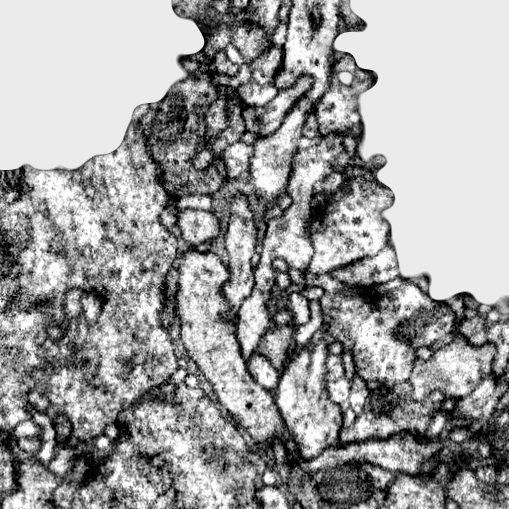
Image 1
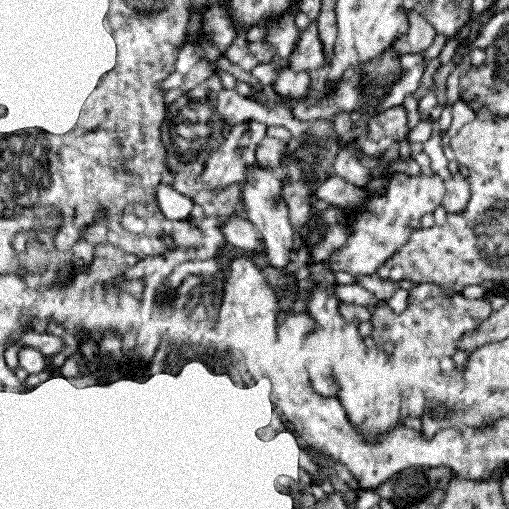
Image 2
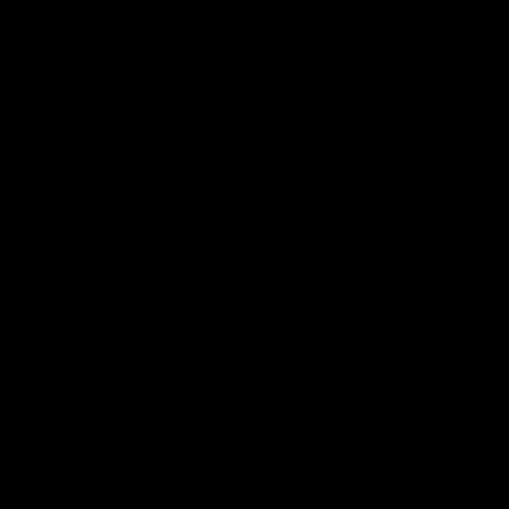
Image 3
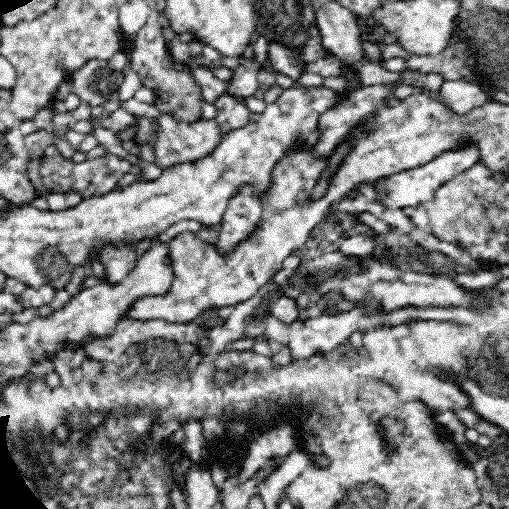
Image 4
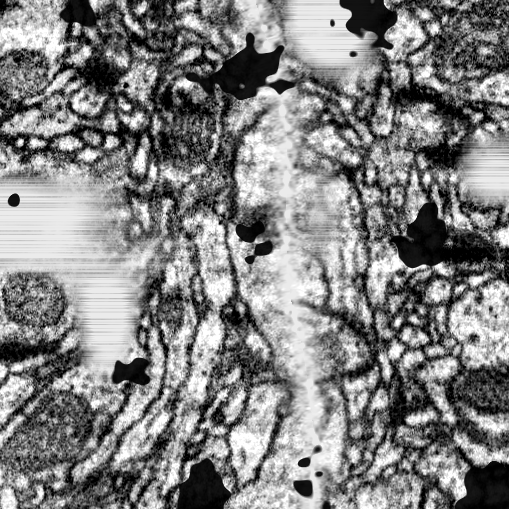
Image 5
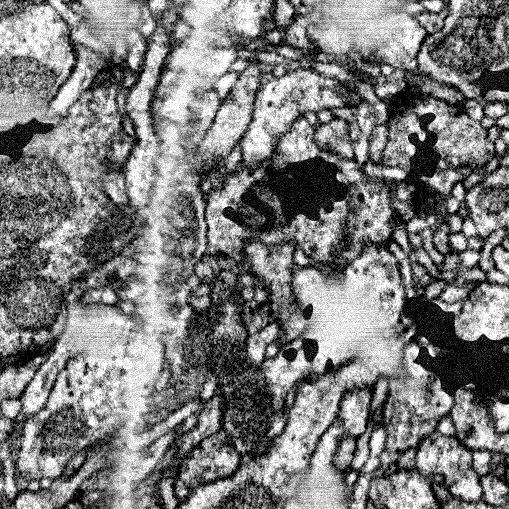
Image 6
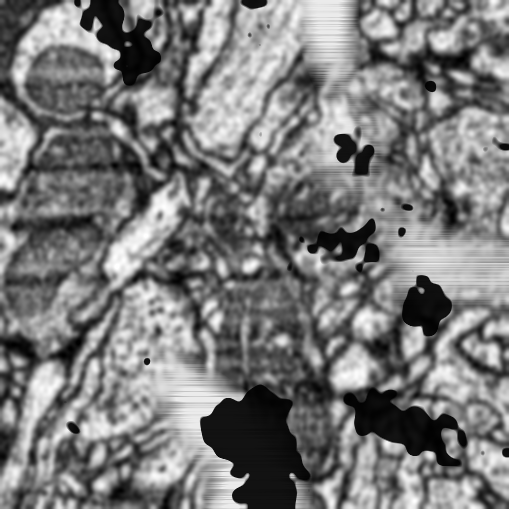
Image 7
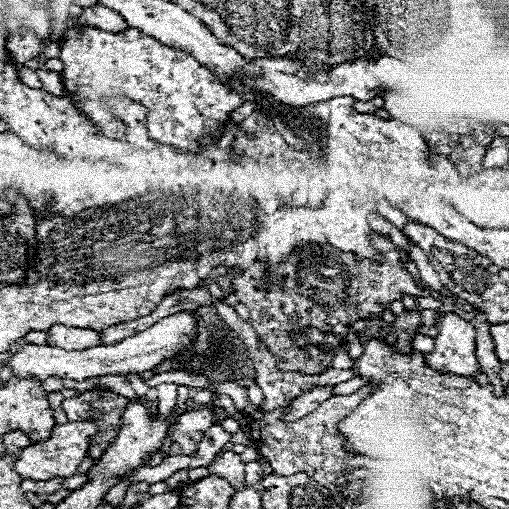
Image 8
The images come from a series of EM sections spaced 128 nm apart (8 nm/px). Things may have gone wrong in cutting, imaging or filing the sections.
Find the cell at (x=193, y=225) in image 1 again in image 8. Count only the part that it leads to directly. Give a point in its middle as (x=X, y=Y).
(x=143, y=351)

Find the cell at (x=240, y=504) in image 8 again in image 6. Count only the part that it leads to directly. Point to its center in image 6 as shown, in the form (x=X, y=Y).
(x=453, y=292)

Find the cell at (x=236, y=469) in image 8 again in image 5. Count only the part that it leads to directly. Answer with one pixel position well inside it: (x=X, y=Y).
(x=415, y=338)

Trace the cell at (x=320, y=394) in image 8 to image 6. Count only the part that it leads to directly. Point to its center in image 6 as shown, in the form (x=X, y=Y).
(x=379, y=136)

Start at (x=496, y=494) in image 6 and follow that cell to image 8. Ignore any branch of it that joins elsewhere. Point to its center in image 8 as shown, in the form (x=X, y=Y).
(x=37, y=494)

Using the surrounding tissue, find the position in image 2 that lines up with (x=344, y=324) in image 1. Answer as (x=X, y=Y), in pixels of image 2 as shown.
(x=378, y=318)

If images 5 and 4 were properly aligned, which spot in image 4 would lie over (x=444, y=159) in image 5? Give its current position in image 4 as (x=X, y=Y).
(x=83, y=123)

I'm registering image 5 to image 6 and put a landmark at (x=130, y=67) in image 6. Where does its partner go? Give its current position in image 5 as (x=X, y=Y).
(x=131, y=64)

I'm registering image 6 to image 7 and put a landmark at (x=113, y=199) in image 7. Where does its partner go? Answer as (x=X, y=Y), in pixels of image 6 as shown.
(x=65, y=216)

